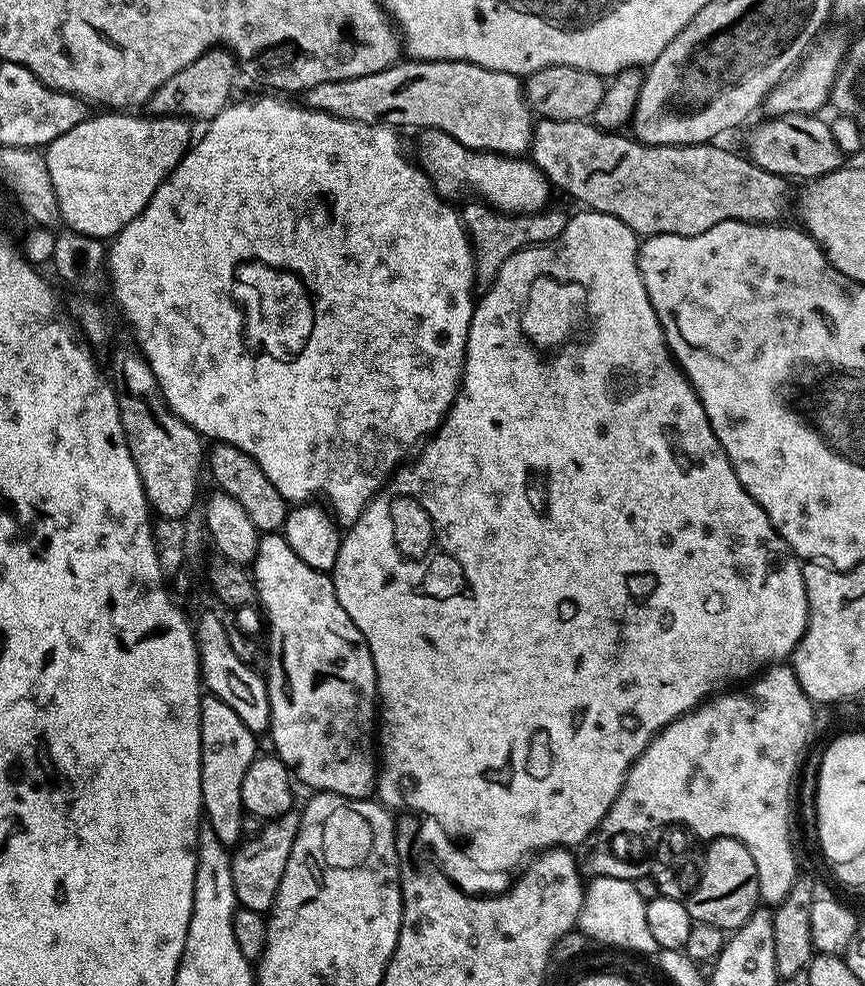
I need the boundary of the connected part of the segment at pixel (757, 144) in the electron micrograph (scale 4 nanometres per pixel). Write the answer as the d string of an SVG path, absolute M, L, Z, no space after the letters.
M812 114L777 116L758 125L748 136L749 159L770 173L789 179L816 179L843 167L846 156L833 140L831 125Z

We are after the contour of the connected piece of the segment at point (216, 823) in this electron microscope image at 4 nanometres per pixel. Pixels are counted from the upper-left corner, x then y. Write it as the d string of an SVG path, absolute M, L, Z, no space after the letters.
M206 694L200 700L200 781L202 782L203 813L208 827L214 830L218 840L224 846L235 847L241 841L242 818L245 810L242 806L242 781L249 769L250 762L256 759L259 749L256 740L257 735L249 730L226 702L222 702L216 696Z

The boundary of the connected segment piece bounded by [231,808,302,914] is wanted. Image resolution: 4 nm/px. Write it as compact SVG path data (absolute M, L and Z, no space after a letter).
M293 808L274 820L267 821L252 840L239 845L232 857L231 878L234 879L234 890L237 905L255 912L267 913L274 902L278 886L285 874L286 862L290 858L290 850L300 829L301 811Z

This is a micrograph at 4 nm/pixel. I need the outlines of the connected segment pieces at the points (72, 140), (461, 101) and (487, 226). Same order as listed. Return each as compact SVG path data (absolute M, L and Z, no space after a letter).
M116 110L104 115L108 116L89 115L78 122L74 130L66 130L66 134L54 138L54 142L46 145L44 157L54 182L54 190L58 194L63 223L68 223L65 225L73 232L107 241L116 237L130 222L134 222L138 214L142 214L150 198L154 198L154 190L162 186L162 182L188 151L194 135L193 125L183 116L132 116L136 114L121 114Z
M401 59L378 74L362 74L362 78L346 78L338 82L322 82L303 93L303 103L314 110L334 114L363 124L387 124L397 130L433 128L450 134L462 146L475 152L496 152L500 156L520 156L532 146L534 113L524 97L521 77L498 70L486 70L465 60Z
M469 199L459 209L460 220L472 241L472 253L476 263L476 288L487 290L498 278L498 270L502 270L502 262L524 248L536 248L539 244L552 244L566 230L570 216L562 209L549 206L539 212L517 212L509 214L483 200Z

